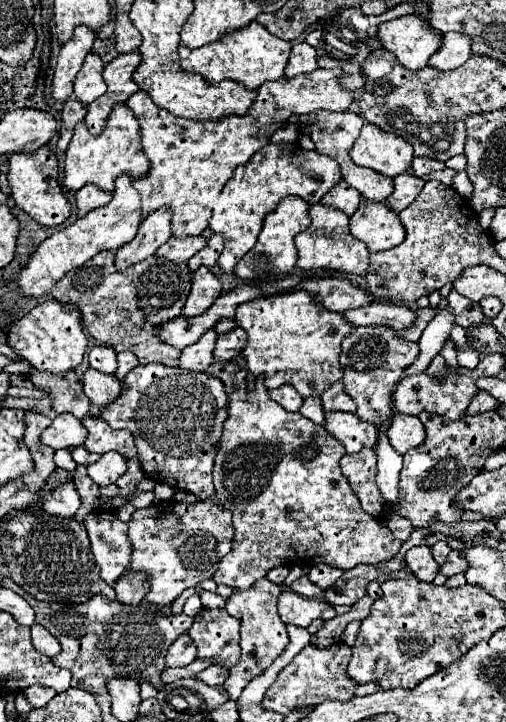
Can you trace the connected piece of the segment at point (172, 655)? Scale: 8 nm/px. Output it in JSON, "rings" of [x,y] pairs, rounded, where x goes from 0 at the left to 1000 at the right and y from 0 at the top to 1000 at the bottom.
{"rings":[[[362,878],[354,881],[334,898],[330,898],[330,906],[326,906],[326,920],[330,925],[342,925],[342,922],[370,922],[385,914],[385,895],[381,889],[374,889],[374,881]]]}

